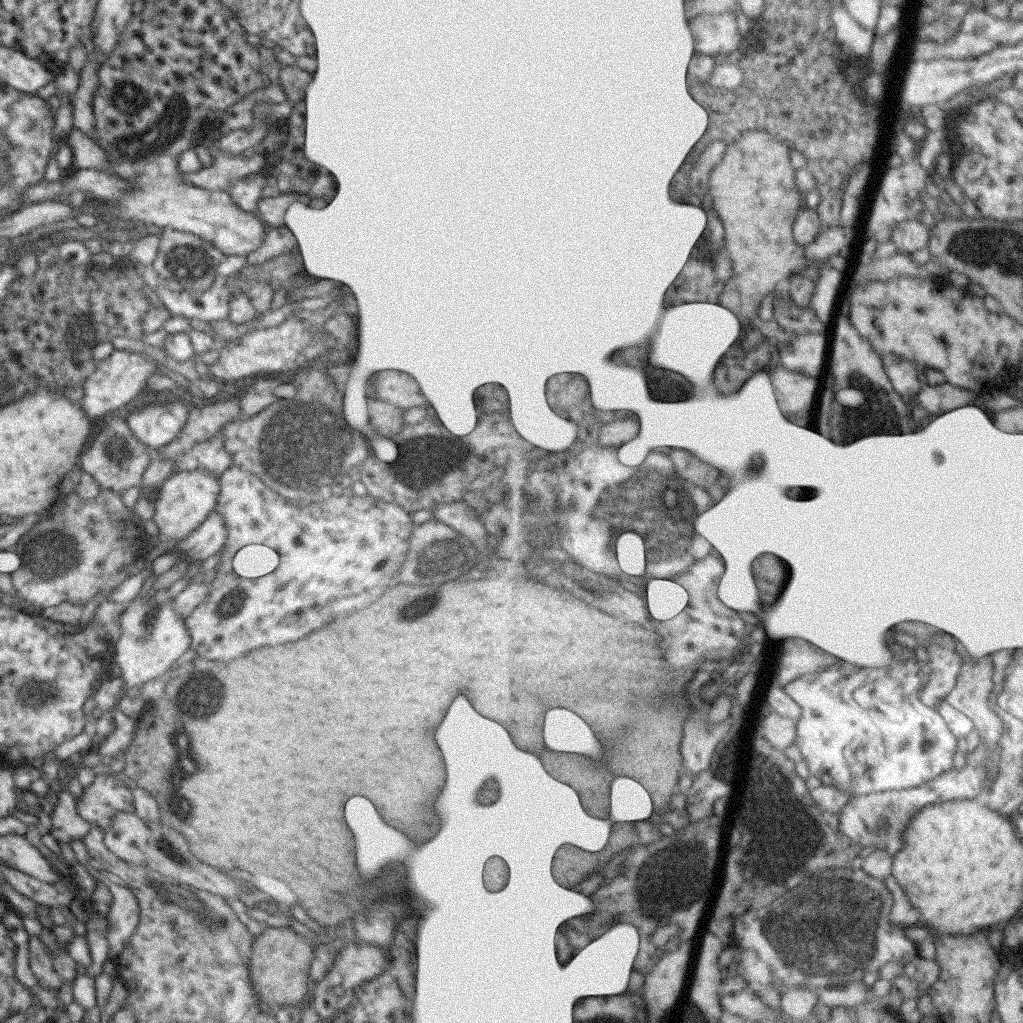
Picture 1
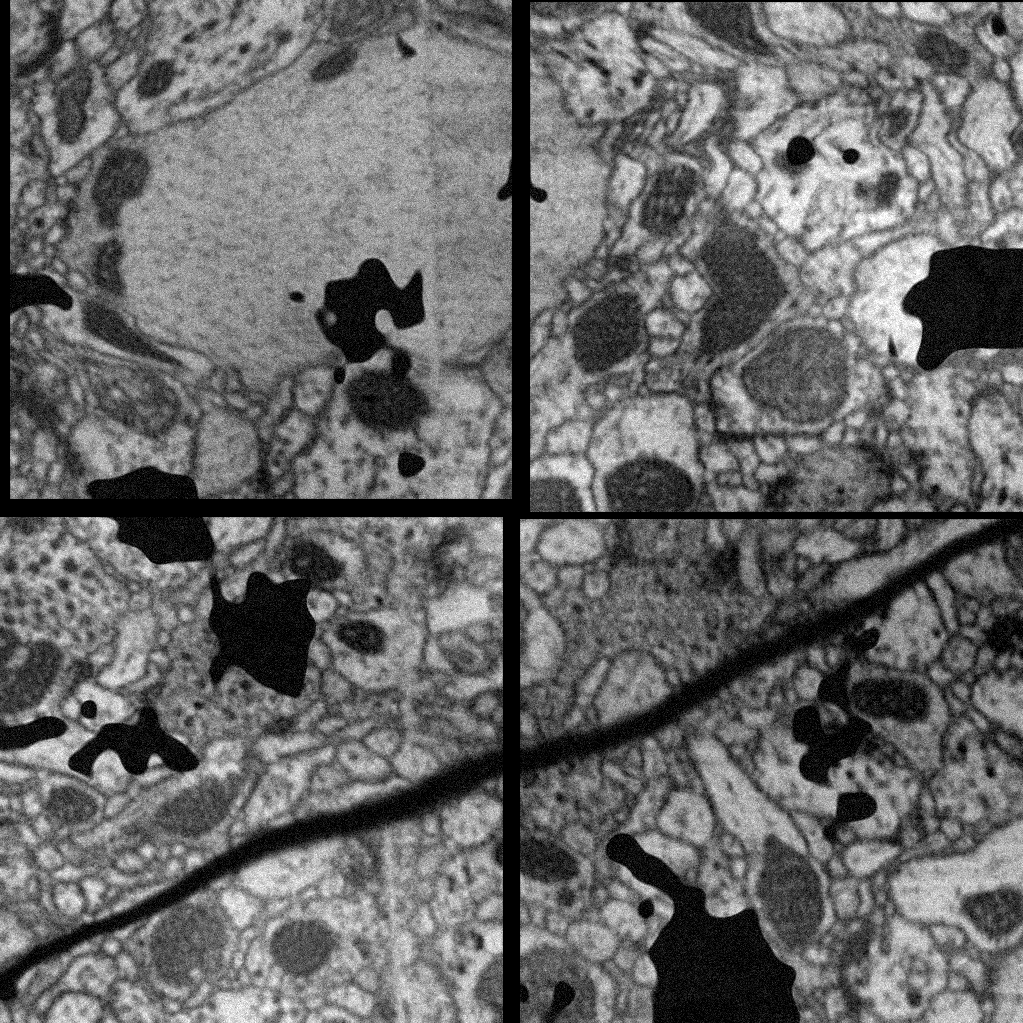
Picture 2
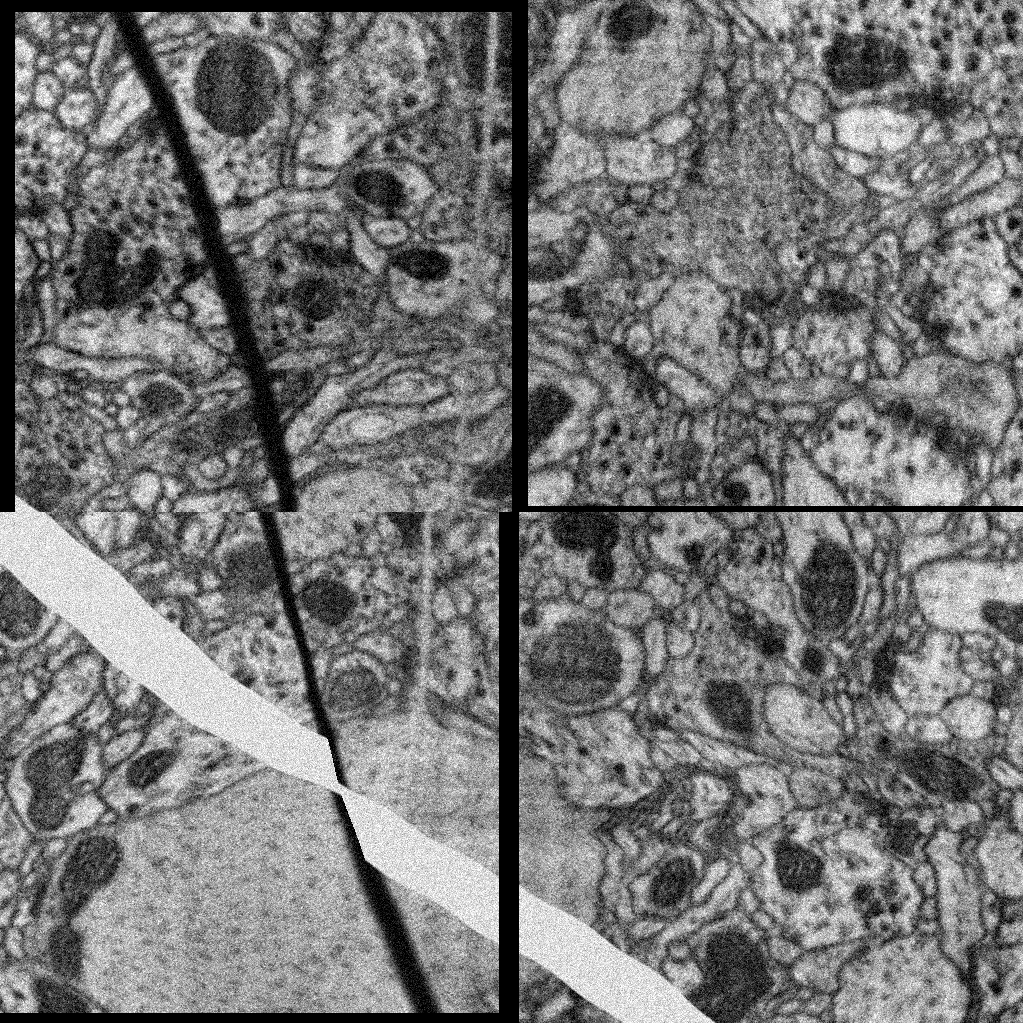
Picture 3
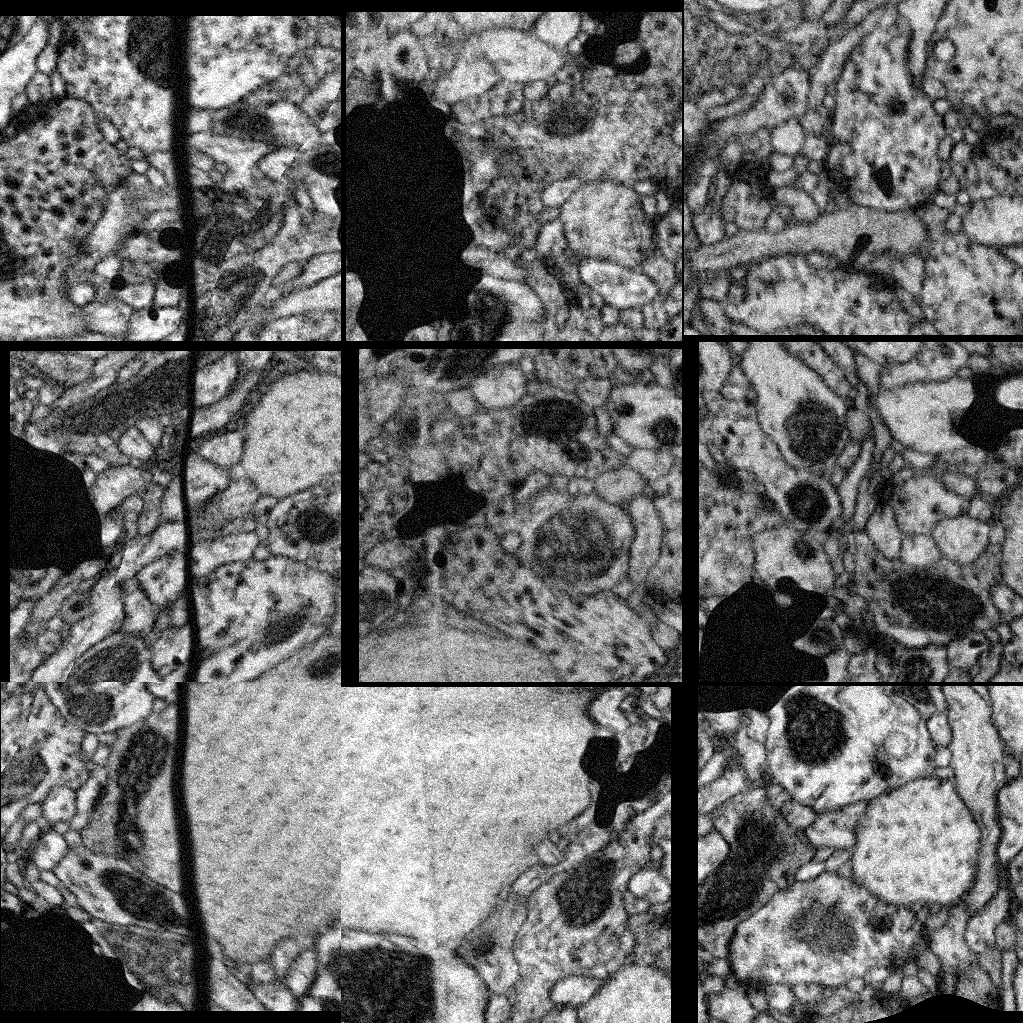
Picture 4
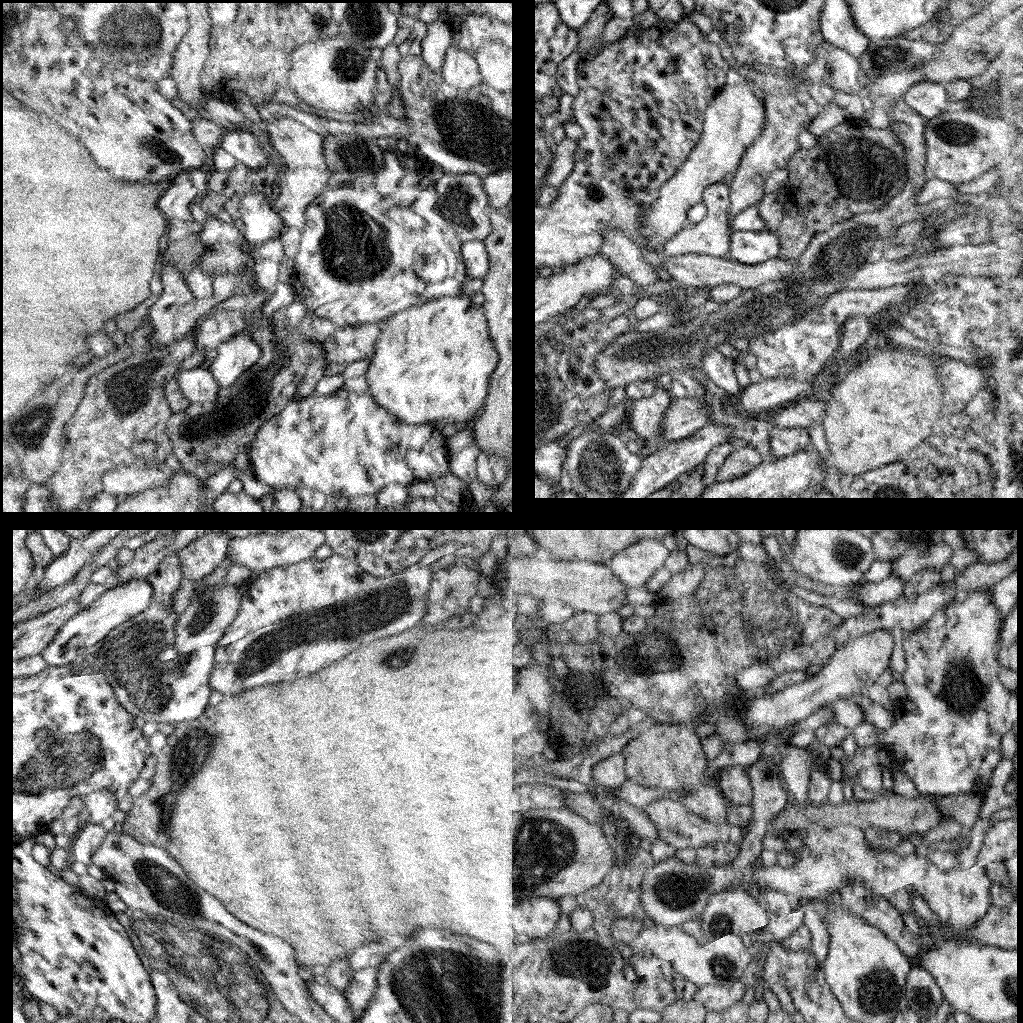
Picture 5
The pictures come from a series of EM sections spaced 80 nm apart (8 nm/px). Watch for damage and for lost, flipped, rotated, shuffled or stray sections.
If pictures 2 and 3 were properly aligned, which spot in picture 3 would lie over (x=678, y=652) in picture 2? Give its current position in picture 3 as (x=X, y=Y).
(x=743, y=268)

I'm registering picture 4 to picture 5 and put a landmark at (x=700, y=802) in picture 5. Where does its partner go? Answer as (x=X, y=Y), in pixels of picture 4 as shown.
(x=640, y=258)

